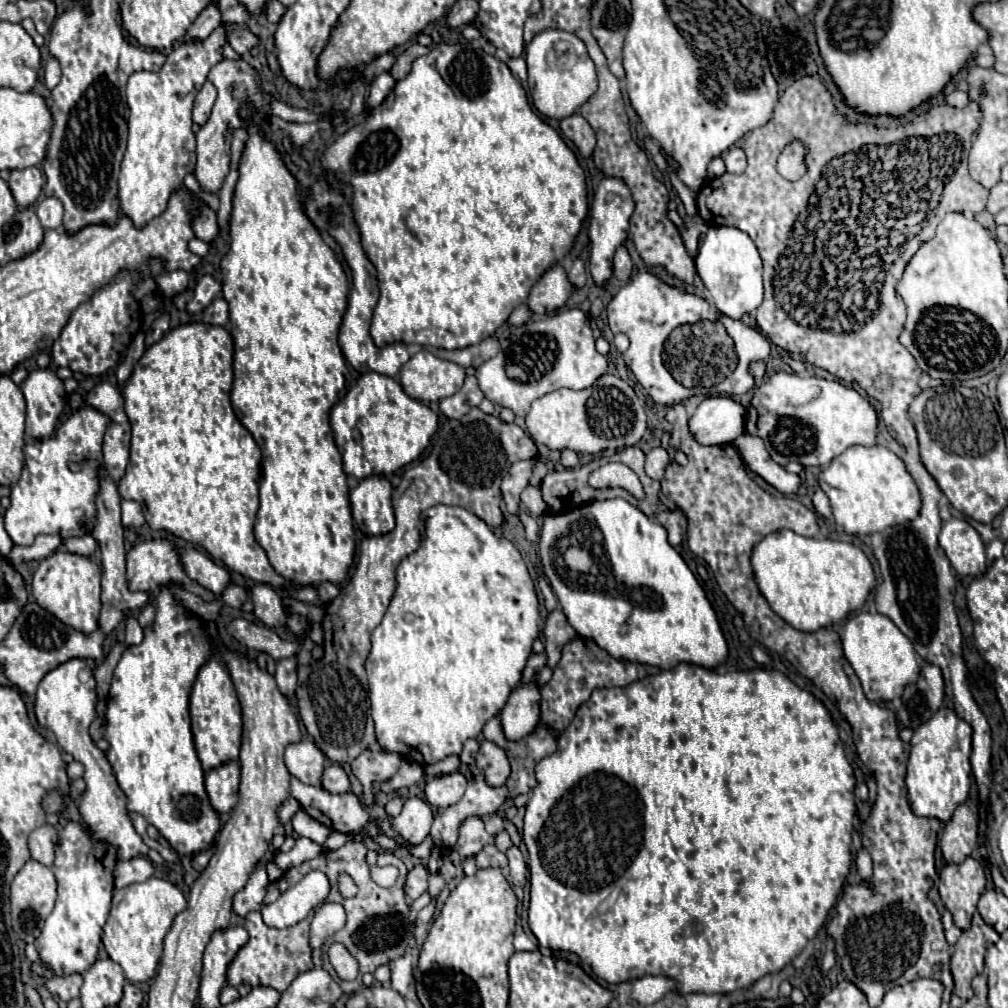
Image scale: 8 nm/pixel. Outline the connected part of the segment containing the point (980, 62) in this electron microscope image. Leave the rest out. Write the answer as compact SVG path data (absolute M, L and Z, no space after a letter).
M980 45L980 49L974 53L974 63L978 67L992 67L994 65L994 55L988 45Z

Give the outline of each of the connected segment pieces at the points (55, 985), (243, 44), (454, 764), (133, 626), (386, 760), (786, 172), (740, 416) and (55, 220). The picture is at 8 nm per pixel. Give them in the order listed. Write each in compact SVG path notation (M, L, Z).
M78 973L60 975L60 977L52 977L46 981L46 989L50 993L56 993L62 1001L70 1001L70 999L78 997L80 987L82 987L82 975L78 975Z
M234 29L232 33L228 33L228 43L238 55L244 55L256 45L256 37L248 29Z
M450 755L442 761L438 761L436 765L428 765L426 767L426 773L430 777L436 777L436 775L446 775L446 773L454 773L460 769L460 757L458 755Z
M128 617L126 619L126 643L128 645L138 645L138 643L142 643L142 635L144 635L144 631L138 625L138 621Z
M362 751L358 759L352 761L352 773L364 787L372 787L372 783L384 783L392 779L400 769L402 757L398 753L382 753L382 751Z
M794 139L794 143L786 145L776 161L776 171L788 179L798 181L806 173L806 145L800 139Z
M706 397L690 417L690 433L702 445L726 445L744 433L746 409L730 397Z
M46 197L38 203L36 215L38 215L44 229L60 229L62 227L62 217L64 217L64 207L58 199Z

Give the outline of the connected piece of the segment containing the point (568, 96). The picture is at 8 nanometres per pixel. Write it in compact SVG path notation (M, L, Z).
M546 29L538 33L526 45L526 63L532 103L542 115L550 119L560 121L574 115L578 107L582 107L582 103L586 103L586 99L590 99L590 95L594 95L598 89L596 69L594 63L590 63L586 45L572 33L560 29Z

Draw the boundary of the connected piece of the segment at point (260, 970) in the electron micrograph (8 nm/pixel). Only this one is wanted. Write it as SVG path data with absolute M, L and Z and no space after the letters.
M252 911L246 915L244 919L244 929L250 933L250 939L248 943L238 951L238 955L234 957L234 961L230 963L228 971L226 971L226 983L232 985L232 987L238 987L240 983L250 983L252 987L258 987L258 985L268 985L268 987L274 987L276 991L286 991L288 985L298 977L298 973L304 973L308 969L312 969L312 947L310 947L310 921L312 921L312 915L306 917L304 921L300 921L296 927L288 927L288 929L274 929L274 927L268 927L264 921L262 921L262 913L258 911Z

